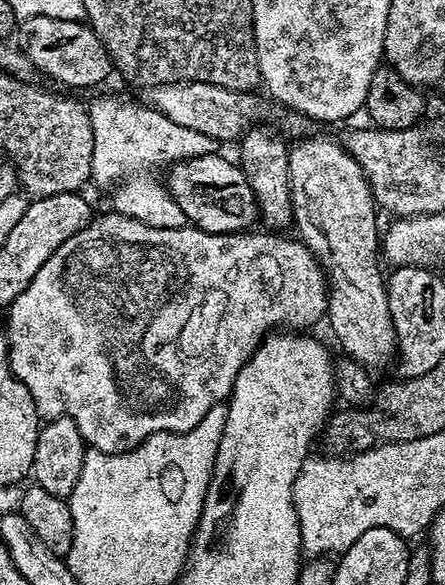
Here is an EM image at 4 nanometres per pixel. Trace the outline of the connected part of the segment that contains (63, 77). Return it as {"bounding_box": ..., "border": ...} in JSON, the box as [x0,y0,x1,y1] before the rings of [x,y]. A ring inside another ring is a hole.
{"bounding_box":[16,16,112,88],"border":[[[28,16],[21,21],[20,27],[16,32],[17,39],[22,39],[22,44],[20,43],[21,51],[26,53],[27,60],[30,61],[31,65],[35,69],[39,68],[46,76],[51,76],[58,84],[67,84],[70,88],[94,88],[97,84],[102,84],[106,79],[109,78],[110,72],[112,76],[112,61],[108,50],[104,46],[104,42],[100,42],[100,38],[94,33],[93,28],[90,27],[89,23],[80,20],[61,20],[60,18],[48,18],[47,16]]]}

